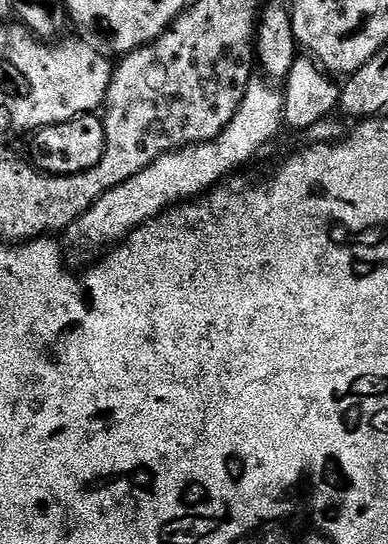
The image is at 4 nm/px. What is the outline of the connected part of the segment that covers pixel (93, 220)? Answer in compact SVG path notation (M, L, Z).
M253 78L242 97L242 105L238 105L238 113L234 113L230 125L226 125L226 129L222 129L222 133L218 133L218 137L214 137L205 143L192 143L189 147L166 153L162 157L158 157L158 161L146 165L146 169L142 169L142 173L134 173L134 177L130 177L130 181L122 181L122 185L110 189L102 198L94 201L94 205L82 218L76 220L68 228L67 238L72 238L76 243L85 243L88 247L111 248L121 239L125 239L131 231L141 227L143 223L149 223L151 219L156 219L169 207L175 207L181 201L191 201L211 191L213 187L222 183L228 176L239 172L236 170L239 167L246 166L275 137L276 130L282 127L283 118L284 97L281 88L263 78Z

